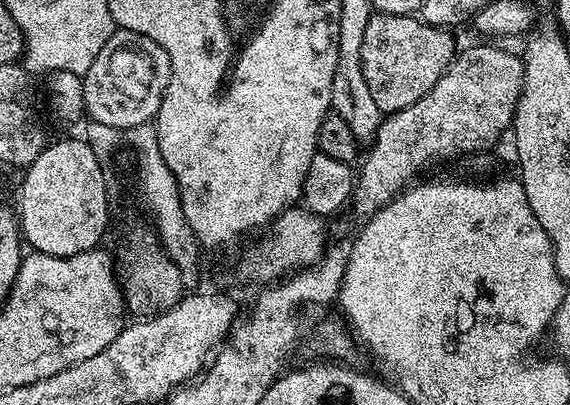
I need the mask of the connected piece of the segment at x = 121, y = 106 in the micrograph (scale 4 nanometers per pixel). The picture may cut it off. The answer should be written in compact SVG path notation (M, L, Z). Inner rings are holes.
M117 28L106 39L106 47L98 51L98 59L90 65L90 71L84 73L84 111L98 125L114 127L121 131L137 129L139 125L148 125L158 111L164 98L166 87L170 83L170 55L158 47L154 39L138 35L129 29Z

